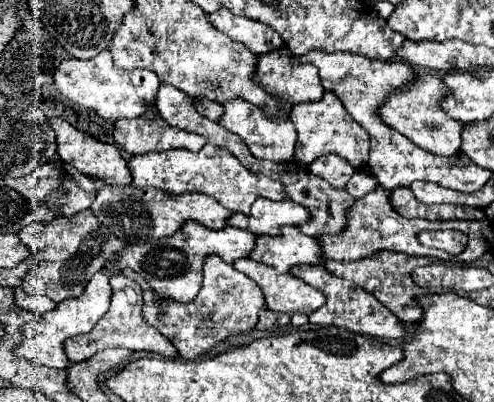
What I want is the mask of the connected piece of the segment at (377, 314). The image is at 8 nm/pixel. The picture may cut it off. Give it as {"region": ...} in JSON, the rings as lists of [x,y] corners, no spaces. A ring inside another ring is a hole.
{"region":[[[297,265],[297,267],[291,267],[291,275],[299,277],[307,285],[319,289],[327,297],[327,303],[309,315],[309,323],[347,327],[353,333],[385,337],[385,339],[399,339],[405,335],[401,321],[393,313],[389,313],[387,307],[383,307],[375,297],[371,297],[367,291],[363,291],[353,281],[339,279],[339,277],[327,273],[327,269],[323,265]]]}

